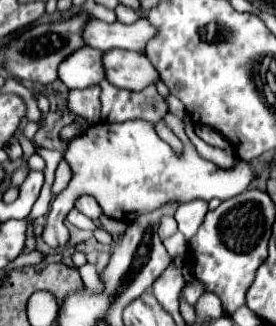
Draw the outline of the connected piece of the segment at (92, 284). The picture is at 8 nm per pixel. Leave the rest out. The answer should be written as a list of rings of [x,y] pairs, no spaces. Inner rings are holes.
[[[86,263],[78,268],[80,276],[84,284],[94,292],[101,292],[103,290],[103,284],[101,283],[99,276],[97,275],[94,265]]]

